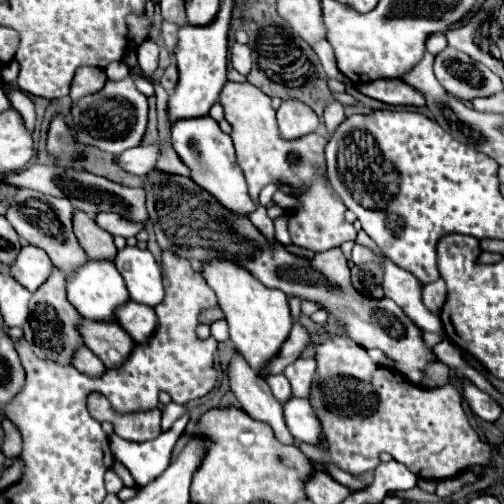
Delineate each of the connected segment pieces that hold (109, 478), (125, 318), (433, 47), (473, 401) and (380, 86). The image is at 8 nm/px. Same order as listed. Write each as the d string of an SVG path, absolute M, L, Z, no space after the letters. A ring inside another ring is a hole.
M110 469L110 471L106 473L106 491L108 491L108 493L118 493L122 487L124 487L122 479Z
M134 301L124 303L120 311L116 311L116 323L136 341L144 343L158 327L158 319L152 307L138 305Z
M444 33L428 35L428 43L426 43L426 49L428 49L432 55L440 53L440 51L442 51L446 45L448 45L448 43L446 43L446 37L444 37Z
M466 381L464 387L462 387L462 393L464 393L464 399L466 403L470 405L470 409L484 421L490 421L494 423L500 415L502 415L502 407L484 391L480 391L474 383Z
M378 79L376 83L362 83L354 87L362 95L382 101L386 105L414 105L414 107L424 105L424 97L400 79Z

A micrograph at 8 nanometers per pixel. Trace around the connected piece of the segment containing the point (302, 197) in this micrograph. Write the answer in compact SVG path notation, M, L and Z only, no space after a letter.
M320 175L310 185L308 191L296 195L296 199L300 201L300 207L296 209L296 213L286 213L288 233L290 233L294 245L320 253L320 251L326 251L332 247L340 247L344 241L356 239L354 225L344 219L346 207L342 203L342 199L336 195L336 191L332 191L332 185L328 183L328 179L324 175Z

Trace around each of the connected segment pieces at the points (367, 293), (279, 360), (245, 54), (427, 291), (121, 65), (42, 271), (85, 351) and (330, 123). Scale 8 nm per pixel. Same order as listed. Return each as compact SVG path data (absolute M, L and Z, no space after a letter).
M372 243L370 249L374 251L374 259L364 265L352 267L352 285L356 287L356 291L362 291L364 297L382 299L384 297L384 291L382 291L384 269L380 267L380 259L384 259L384 253L376 247L376 243Z
M296 323L296 325L292 327L288 339L286 339L284 345L280 347L280 355L276 355L276 359L272 359L272 363L268 363L268 375L260 375L260 377L266 379L266 377L270 377L270 375L282 373L282 371L288 367L288 363L294 363L294 361L300 357L302 349L304 349L308 343L310 343L310 333L308 333L302 325Z
M234 43L232 49L232 67L236 67L238 73L242 75L248 75L250 73L250 65L252 65L252 57L250 57L250 47L248 45L240 45L240 43Z
M438 279L436 283L424 285L424 289L422 289L422 299L424 299L424 305L426 305L434 315L440 315L440 307L444 305L444 299L446 299L446 283L444 283L442 279Z
M123 61L113 62L105 69L107 78L118 81L129 75L128 67Z
M26 245L22 247L20 255L16 257L16 263L12 263L6 269L6 273L12 275L28 291L36 291L48 279L52 267L54 265L48 259L48 255L44 255L44 251L32 245Z
M80 345L80 347L76 349L76 357L72 357L72 365L74 365L80 373L92 375L92 377L100 377L100 375L106 371L104 363L102 363L86 345Z
M328 101L324 107L324 123L328 129L328 135L332 135L336 131L336 127L346 119L344 115L344 105L338 101Z

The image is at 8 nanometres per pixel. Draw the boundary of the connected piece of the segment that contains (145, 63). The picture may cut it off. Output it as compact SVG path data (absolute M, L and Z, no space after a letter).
M146 39L136 47L136 55L138 55L138 63L144 69L144 73L152 75L158 67L158 45L154 41Z

